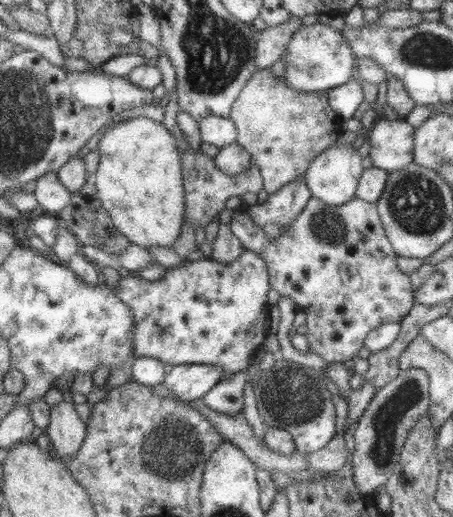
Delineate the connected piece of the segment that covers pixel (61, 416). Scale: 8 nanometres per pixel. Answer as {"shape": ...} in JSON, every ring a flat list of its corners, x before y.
{"shape":[[61,401,52,406,51,422,45,432,53,443,54,453,69,458,78,455,86,441,88,426,77,414,73,402]]}

